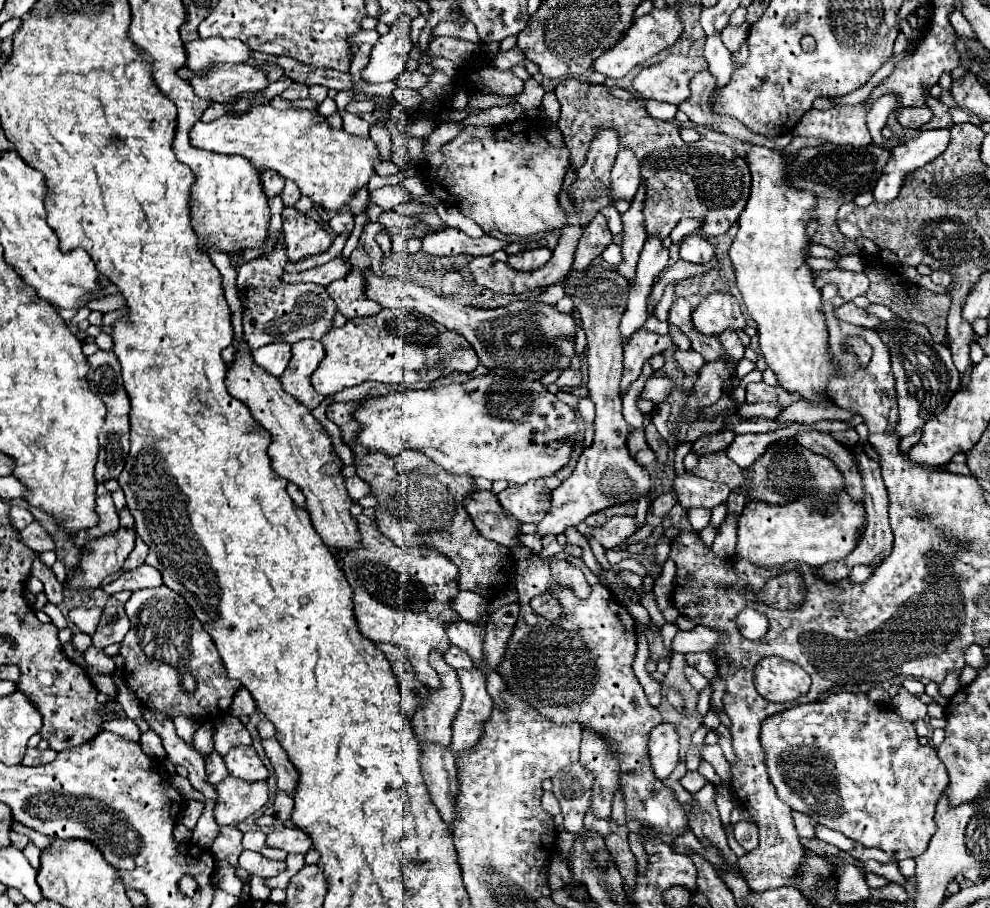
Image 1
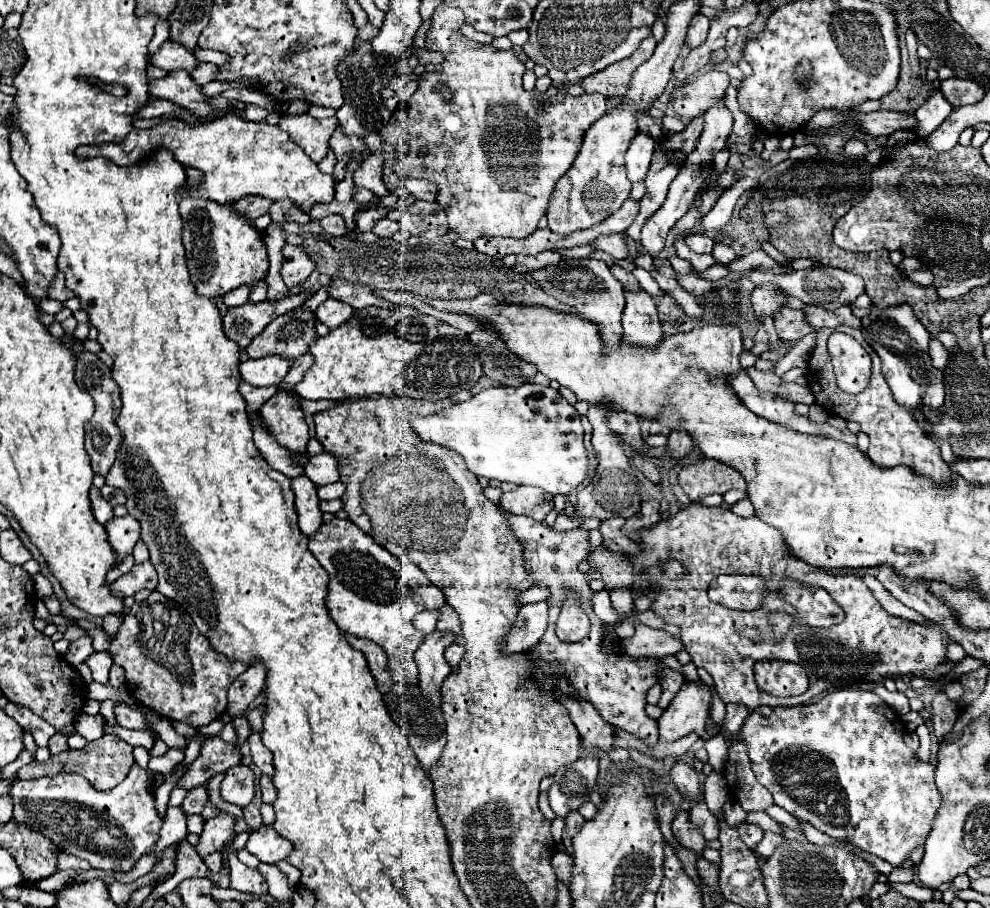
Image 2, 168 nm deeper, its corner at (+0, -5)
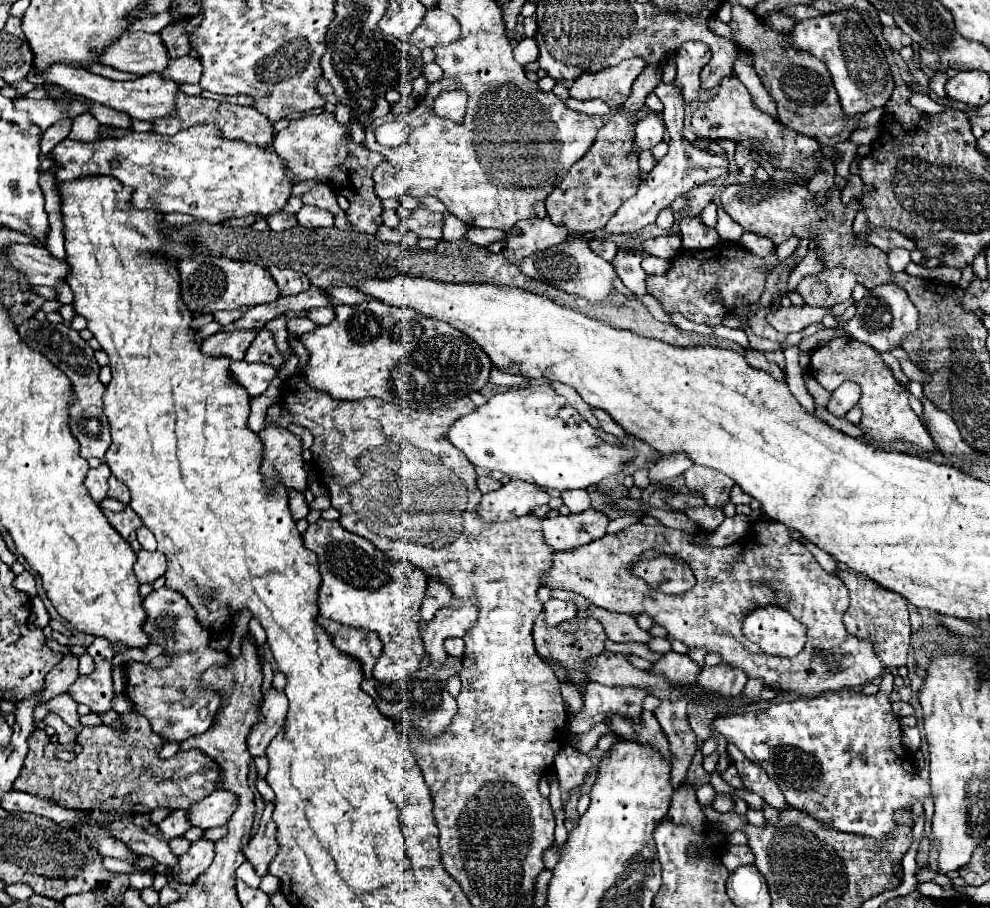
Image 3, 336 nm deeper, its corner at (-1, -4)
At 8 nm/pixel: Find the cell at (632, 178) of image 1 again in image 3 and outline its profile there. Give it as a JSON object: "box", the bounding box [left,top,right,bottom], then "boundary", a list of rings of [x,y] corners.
{"box":[635,113,665,149],"boundary":[[[647,113],[643,119],[637,121],[635,127],[637,133],[637,145],[639,149],[651,149],[665,137],[665,123],[661,113]]]}

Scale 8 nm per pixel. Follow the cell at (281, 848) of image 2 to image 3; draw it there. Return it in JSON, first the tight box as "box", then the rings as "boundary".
{"box":[241,803,277,877],"boundary":[[[265,803],[265,811],[263,811],[261,825],[259,825],[257,833],[241,849],[241,853],[253,865],[253,869],[255,869],[255,873],[259,877],[263,877],[267,873],[269,861],[277,855],[277,841],[275,841],[275,829],[277,827],[275,827],[275,823],[271,819],[273,809],[275,809],[273,803]]]}

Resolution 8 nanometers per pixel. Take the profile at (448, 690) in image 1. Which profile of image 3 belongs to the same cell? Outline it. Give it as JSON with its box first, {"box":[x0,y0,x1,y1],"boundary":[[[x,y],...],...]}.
{"box":[421,597,477,668],"boundary":[[[453,597],[449,605],[441,607],[435,617],[421,627],[421,639],[425,651],[431,655],[431,665],[435,668],[443,666],[448,654],[444,649],[447,637],[461,637],[465,635],[477,621],[477,601],[471,599],[457,599]]]}

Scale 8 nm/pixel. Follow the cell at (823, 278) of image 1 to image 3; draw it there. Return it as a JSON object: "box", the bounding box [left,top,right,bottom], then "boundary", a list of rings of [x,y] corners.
{"box":[797,267,855,307],"boundary":[[[835,267],[825,269],[815,275],[807,275],[799,287],[797,293],[803,297],[803,301],[811,307],[833,307],[837,303],[843,303],[851,297],[851,289],[855,287],[855,277],[847,269]]]}

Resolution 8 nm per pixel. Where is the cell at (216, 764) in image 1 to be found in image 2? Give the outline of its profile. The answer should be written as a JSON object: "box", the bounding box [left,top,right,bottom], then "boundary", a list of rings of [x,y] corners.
{"box":[182,786,208,814],"boundary":[[[198,786],[198,788],[192,788],[182,804],[182,810],[184,814],[202,814],[204,806],[208,802],[208,792],[206,792],[206,786]]]}

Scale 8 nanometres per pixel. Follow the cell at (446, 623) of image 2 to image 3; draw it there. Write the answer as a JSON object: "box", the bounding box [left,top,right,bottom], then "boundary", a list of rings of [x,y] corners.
{"box":[421,579,453,621],"boundary":[[[429,579],[429,583],[427,583],[427,595],[425,595],[425,601],[421,605],[423,619],[429,621],[437,613],[437,609],[445,607],[451,601],[451,597],[453,597],[453,593],[451,593],[451,589],[447,585],[443,585],[441,581]]]}

